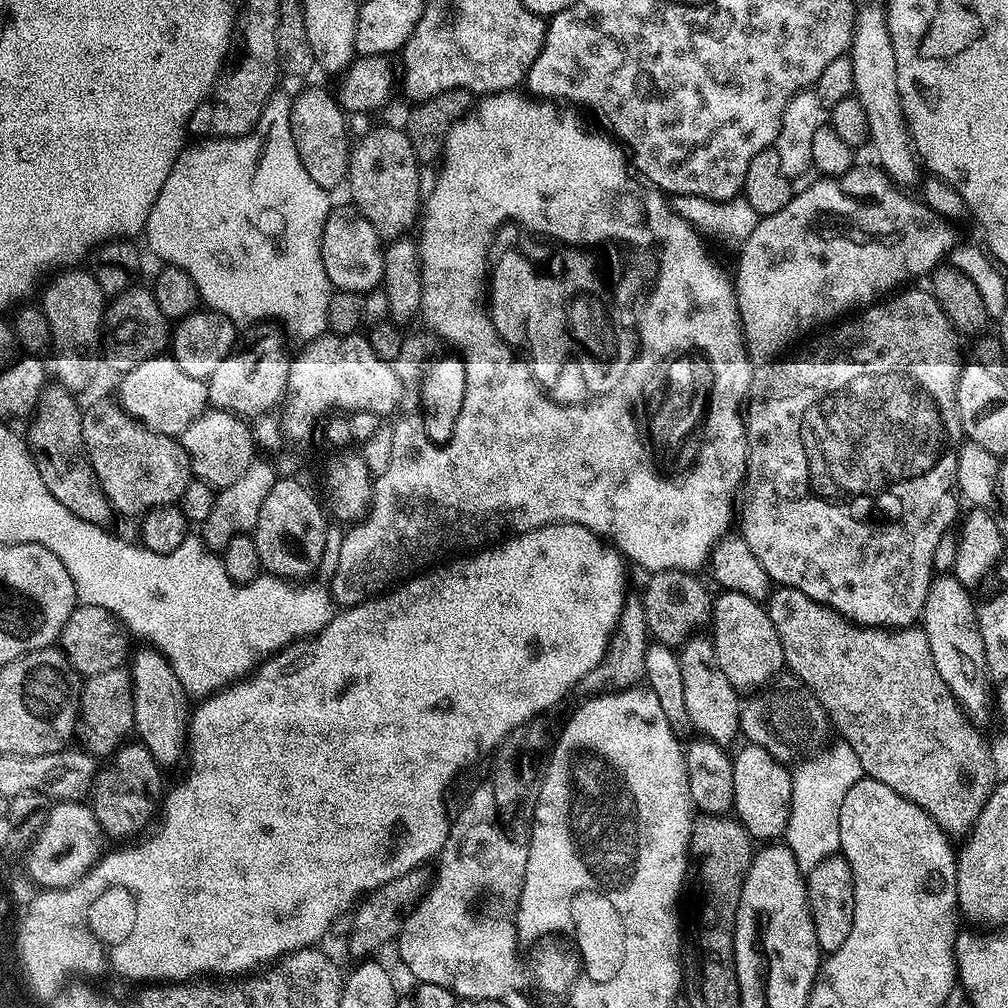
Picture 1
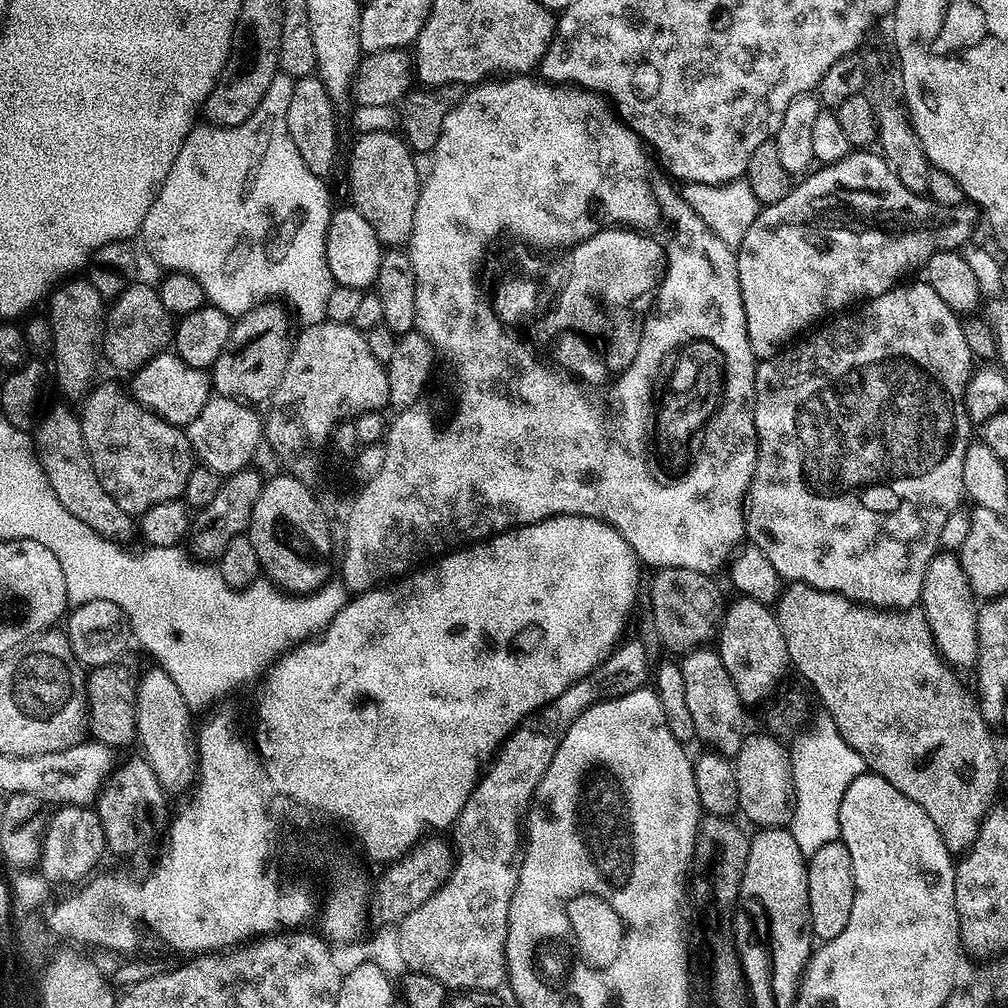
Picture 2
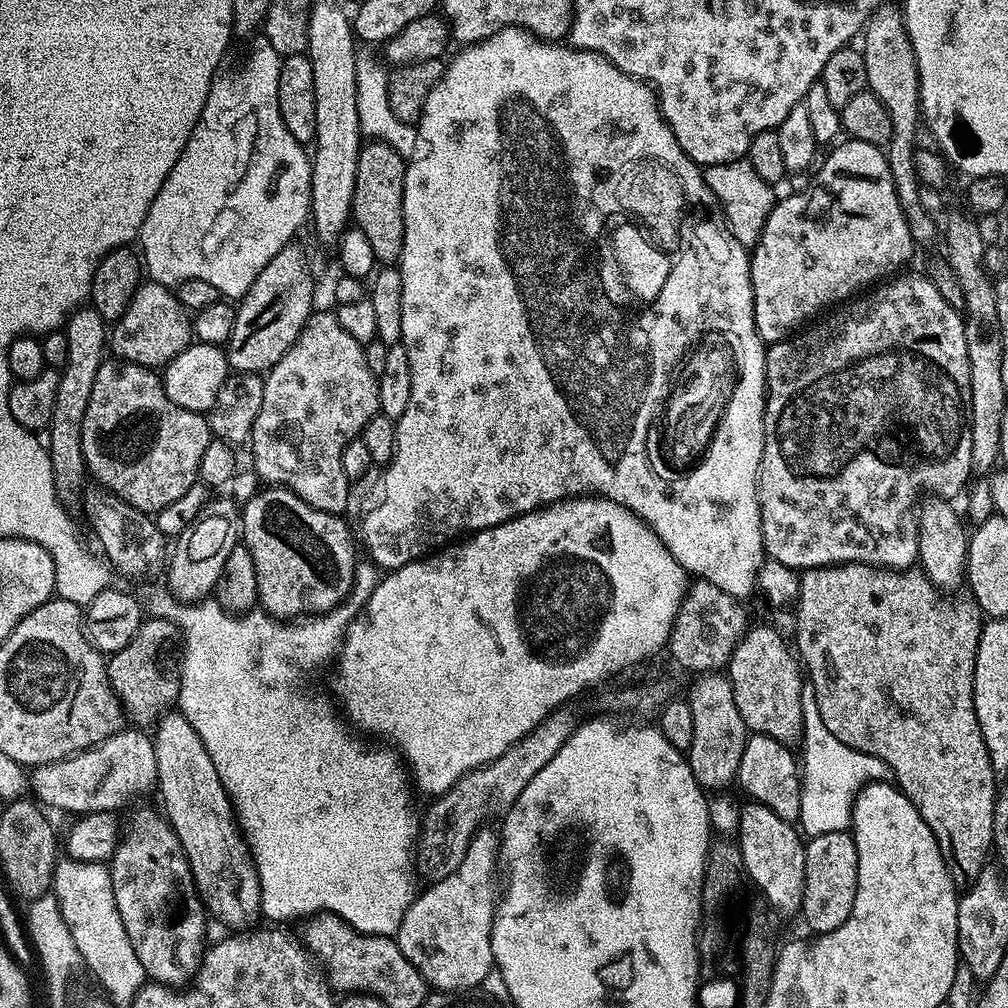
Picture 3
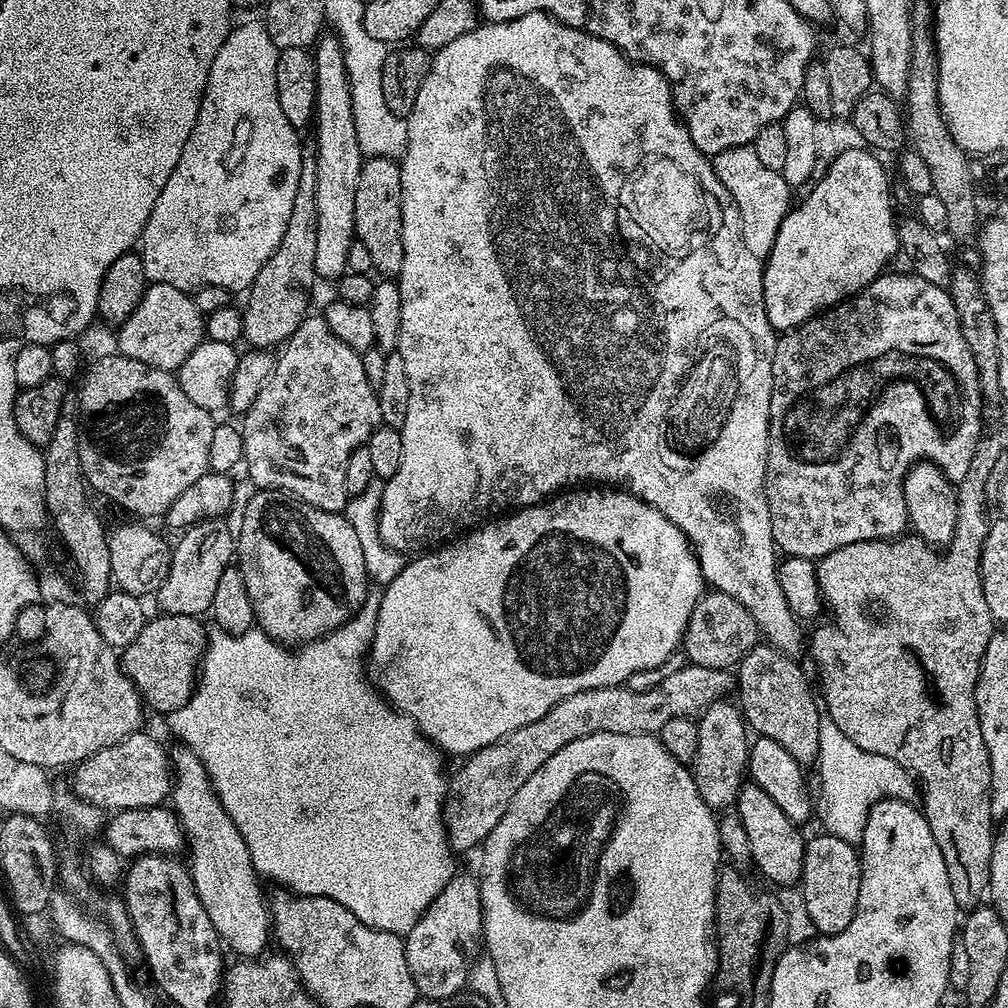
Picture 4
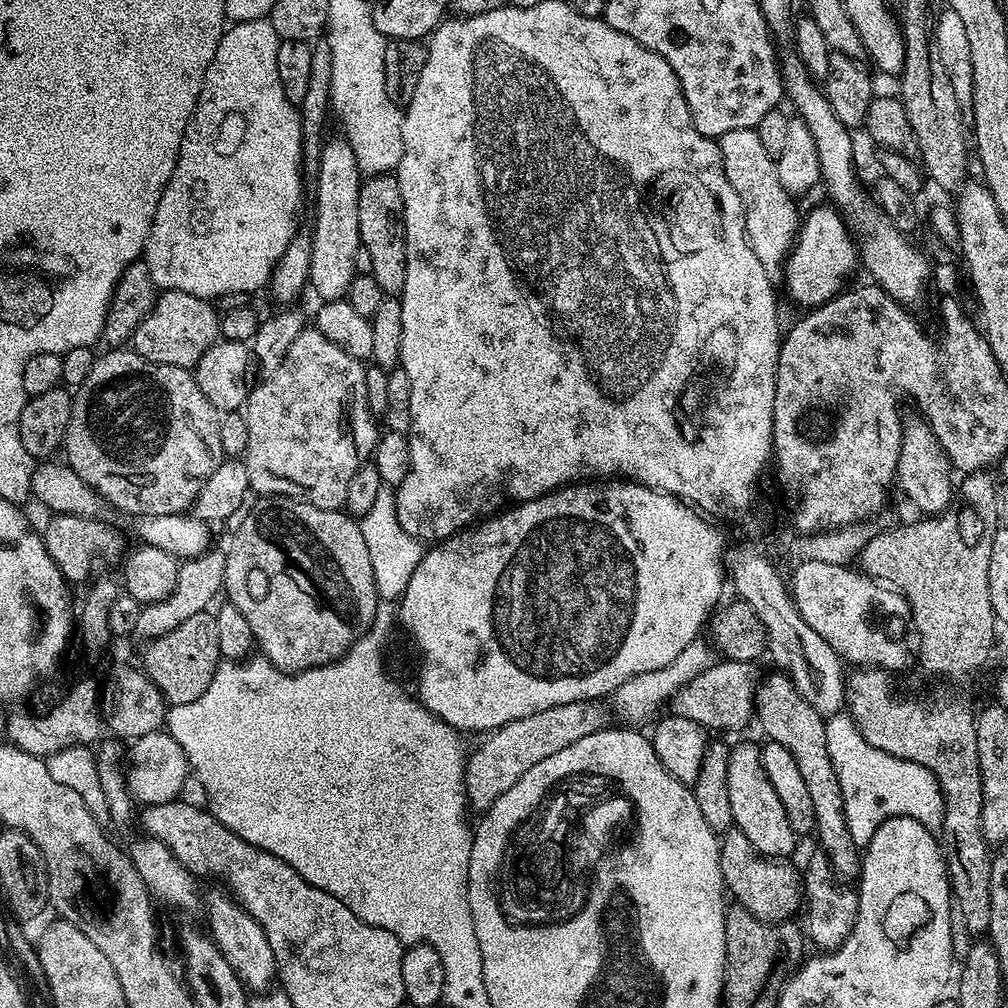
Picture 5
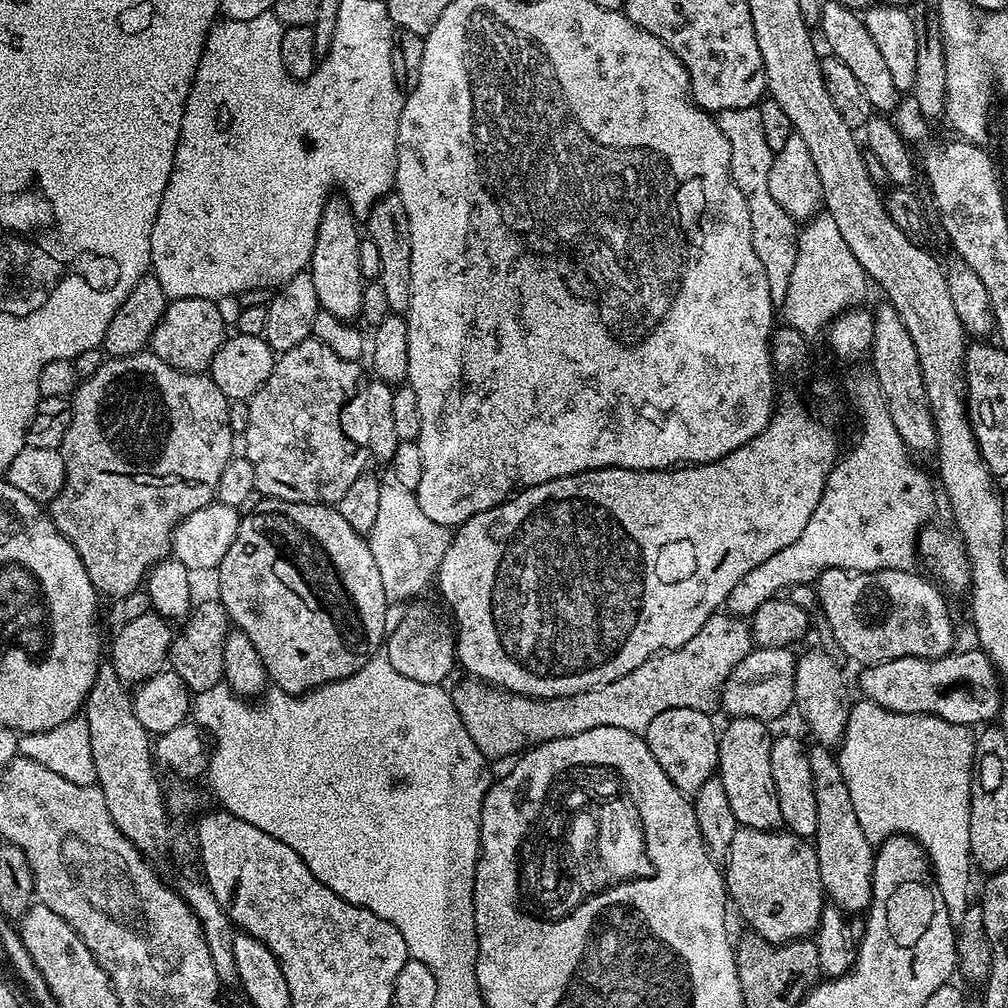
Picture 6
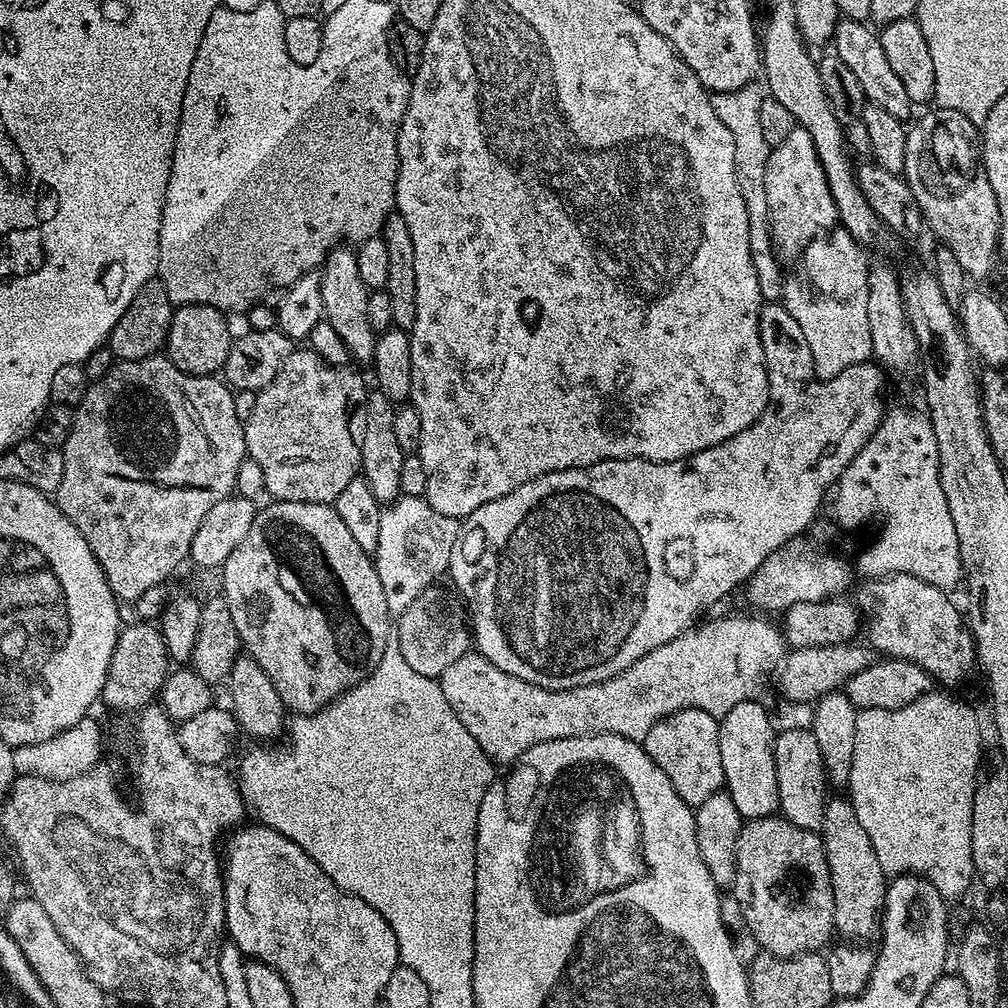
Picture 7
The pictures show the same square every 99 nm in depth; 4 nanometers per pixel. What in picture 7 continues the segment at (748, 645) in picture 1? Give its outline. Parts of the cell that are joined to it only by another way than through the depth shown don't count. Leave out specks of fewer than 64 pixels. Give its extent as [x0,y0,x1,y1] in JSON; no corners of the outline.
[822,795,888,942]

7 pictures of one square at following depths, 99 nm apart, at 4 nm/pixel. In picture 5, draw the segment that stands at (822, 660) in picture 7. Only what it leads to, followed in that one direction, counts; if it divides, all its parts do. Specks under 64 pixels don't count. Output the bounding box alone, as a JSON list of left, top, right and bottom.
[670,659,758,730]

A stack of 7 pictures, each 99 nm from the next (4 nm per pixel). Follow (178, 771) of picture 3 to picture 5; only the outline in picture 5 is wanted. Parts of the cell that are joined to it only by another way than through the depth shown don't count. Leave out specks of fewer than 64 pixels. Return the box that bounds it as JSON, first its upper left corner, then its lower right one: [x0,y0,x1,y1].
[206,886,277,994]

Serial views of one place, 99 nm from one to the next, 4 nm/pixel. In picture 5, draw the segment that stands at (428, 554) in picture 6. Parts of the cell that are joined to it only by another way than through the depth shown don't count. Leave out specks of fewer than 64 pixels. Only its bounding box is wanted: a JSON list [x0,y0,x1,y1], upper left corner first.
[360,486,424,601]

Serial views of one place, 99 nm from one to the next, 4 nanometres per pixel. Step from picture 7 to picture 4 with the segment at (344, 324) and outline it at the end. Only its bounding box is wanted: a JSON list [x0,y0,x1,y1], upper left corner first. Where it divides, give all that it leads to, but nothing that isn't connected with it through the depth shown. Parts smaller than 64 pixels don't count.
[314,35,362,281]

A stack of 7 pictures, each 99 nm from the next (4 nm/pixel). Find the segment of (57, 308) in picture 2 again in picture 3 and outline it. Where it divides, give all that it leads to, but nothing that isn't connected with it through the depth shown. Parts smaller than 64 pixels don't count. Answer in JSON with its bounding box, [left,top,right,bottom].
[46,306,106,502]

